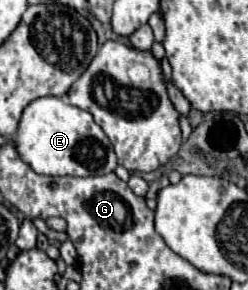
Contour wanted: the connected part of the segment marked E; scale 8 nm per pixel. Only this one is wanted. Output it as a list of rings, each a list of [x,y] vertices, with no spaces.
[[[46,96],[30,102],[22,114],[16,134],[18,154],[38,174],[48,176],[100,176],[116,170],[116,154],[104,130],[86,110],[72,106],[66,98]]]

